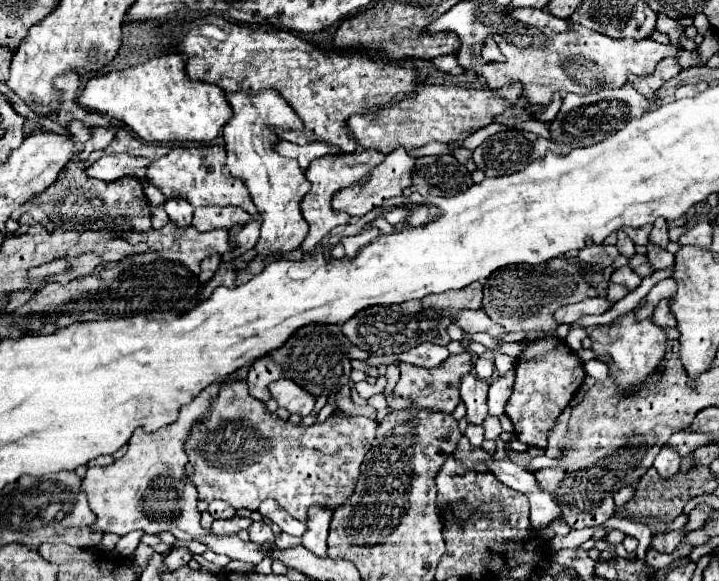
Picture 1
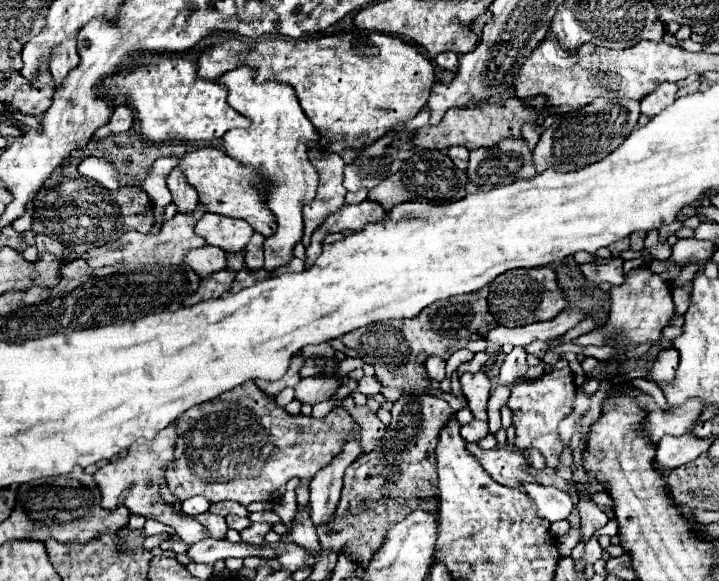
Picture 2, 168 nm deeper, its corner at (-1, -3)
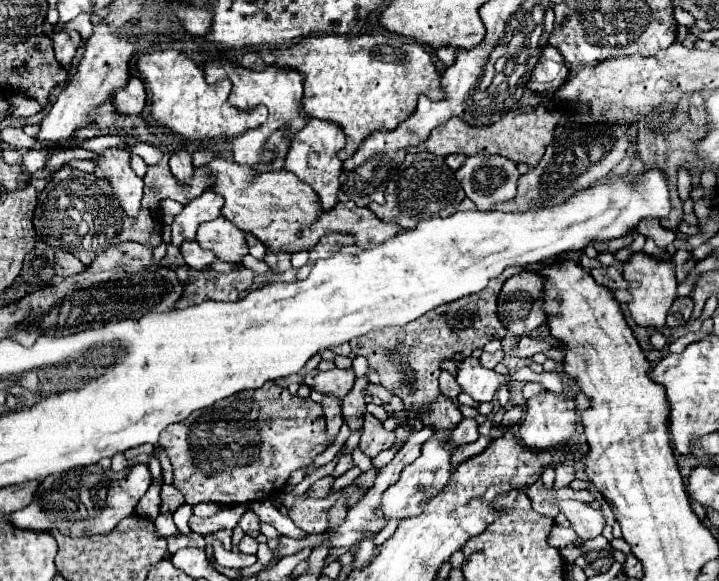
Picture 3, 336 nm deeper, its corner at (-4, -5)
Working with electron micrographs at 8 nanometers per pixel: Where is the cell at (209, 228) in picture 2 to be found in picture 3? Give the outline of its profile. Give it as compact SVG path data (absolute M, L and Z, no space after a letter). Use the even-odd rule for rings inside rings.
M223 216L199 226L195 242L201 248L211 250L223 262L239 264L243 256L249 254L245 234Z

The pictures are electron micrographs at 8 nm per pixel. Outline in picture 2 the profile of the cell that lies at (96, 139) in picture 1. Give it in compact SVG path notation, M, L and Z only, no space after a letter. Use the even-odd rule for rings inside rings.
M118 106L118 108L114 110L110 122L94 132L94 140L102 140L102 138L106 138L106 136L126 132L126 130L130 130L130 126L132 126L132 110L126 108L126 106Z

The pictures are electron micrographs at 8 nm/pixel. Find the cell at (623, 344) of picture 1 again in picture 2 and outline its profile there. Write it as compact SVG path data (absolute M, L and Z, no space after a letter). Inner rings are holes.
M648 268L632 270L622 286L610 288L610 298L612 298L612 308L608 322L602 328L602 334L606 336L622 334L636 346L646 342L658 342L662 338L662 330L668 326L668 322L674 316L670 284L656 278L656 274L652 274Z

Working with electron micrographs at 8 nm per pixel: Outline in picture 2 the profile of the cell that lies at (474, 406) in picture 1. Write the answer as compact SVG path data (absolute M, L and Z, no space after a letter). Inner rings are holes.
M484 372L464 374L460 376L460 384L462 384L462 392L468 400L468 408L474 414L474 418L487 421L487 402L490 388L492 388L490 378Z

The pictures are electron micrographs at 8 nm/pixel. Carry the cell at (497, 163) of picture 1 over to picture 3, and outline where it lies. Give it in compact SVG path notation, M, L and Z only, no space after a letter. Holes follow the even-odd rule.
M477 154L467 158L463 168L455 172L455 178L479 210L489 210L499 202L515 198L519 172L509 158Z

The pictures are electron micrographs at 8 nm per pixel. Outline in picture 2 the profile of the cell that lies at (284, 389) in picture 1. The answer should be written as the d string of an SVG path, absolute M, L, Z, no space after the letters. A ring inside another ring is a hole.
M302 378L296 384L296 400L302 404L318 404L324 400L330 400L334 396L334 392L338 390L338 382L336 378L332 380L324 380L324 378Z

